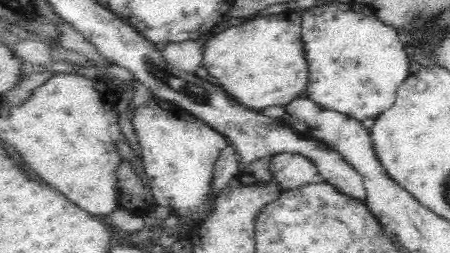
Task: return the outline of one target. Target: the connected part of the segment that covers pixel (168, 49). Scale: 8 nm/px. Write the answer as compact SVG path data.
M187 39L177 43L165 43L163 57L179 71L195 74L202 62L205 51L205 39Z

